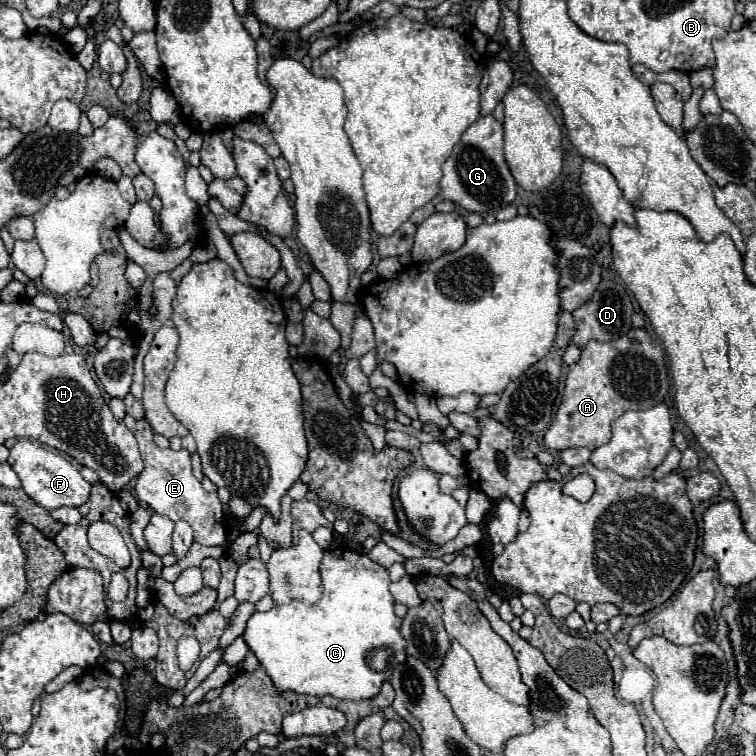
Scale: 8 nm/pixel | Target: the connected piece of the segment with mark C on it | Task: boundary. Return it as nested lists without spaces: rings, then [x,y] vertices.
[[[327,549],[321,561],[323,597],[315,605],[291,601],[287,605],[273,605],[265,613],[251,615],[243,633],[245,643],[259,659],[261,667],[271,677],[277,693],[293,691],[313,697],[331,695],[335,699],[373,699],[381,683],[391,677],[395,665],[405,661],[405,639],[399,633],[401,619],[393,613],[393,597],[389,593],[387,569],[371,561],[365,553],[351,549]]]

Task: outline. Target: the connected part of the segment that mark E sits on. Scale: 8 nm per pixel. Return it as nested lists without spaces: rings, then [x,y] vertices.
[[[141,419],[137,421],[137,443],[145,463],[145,469],[139,473],[135,483],[137,499],[147,503],[155,513],[171,519],[171,521],[187,521],[195,531],[195,541],[201,545],[223,545],[227,535],[227,519],[217,499],[217,493],[207,493],[201,483],[191,473],[191,459],[189,451],[173,451],[161,449],[153,441],[151,425]]]

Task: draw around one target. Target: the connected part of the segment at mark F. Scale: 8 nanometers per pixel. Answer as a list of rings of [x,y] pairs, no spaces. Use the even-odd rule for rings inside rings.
[[[21,439],[15,443],[15,447],[11,449],[9,455],[9,465],[11,469],[19,475],[21,479],[21,487],[23,491],[41,507],[45,509],[57,509],[63,505],[69,507],[79,507],[83,503],[89,501],[89,491],[91,491],[91,483],[87,483],[79,469],[75,467],[75,463],[63,455],[57,455],[49,449],[45,449],[43,445],[35,443],[35,441],[27,441]]]

